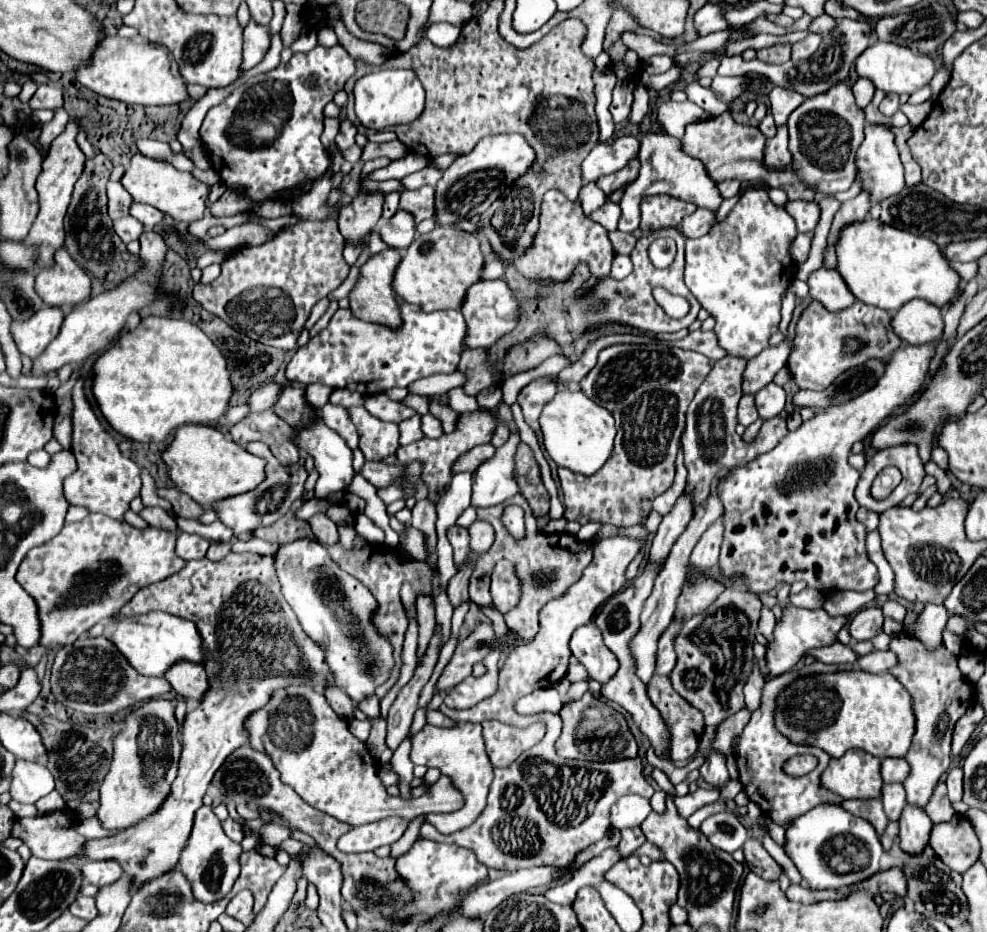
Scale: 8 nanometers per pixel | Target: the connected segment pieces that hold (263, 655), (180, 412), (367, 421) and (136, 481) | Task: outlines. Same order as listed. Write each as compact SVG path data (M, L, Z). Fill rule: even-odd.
M230 552L220 562L210 562L208 558L192 560L166 580L138 590L132 600L122 606L124 616L138 616L152 610L162 610L196 622L200 634L204 634L204 668L212 686L200 706L186 714L178 778L164 806L160 806L152 818L140 822L140 826L132 826L132 830L86 840L82 856L76 858L78 866L86 862L114 860L126 874L136 878L136 886L142 886L144 880L176 866L180 850L188 842L194 814L202 806L202 796L206 794L214 772L226 756L248 742L248 734L244 734L244 718L248 718L252 710L264 706L272 690L296 682L310 686L320 684L324 688L332 682L324 652L320 652L320 646L304 634L280 592L274 556Z
M144 318L136 330L124 332L94 364L94 398L110 426L136 442L160 444L184 424L212 424L224 418L234 386L220 348L192 322L172 318Z
M364 406L348 408L352 422L360 434L360 450L364 452L366 460L382 460L396 452L398 444L398 424L384 422L372 416Z
M84 378L74 386L72 402L72 452L78 460L78 470L64 480L64 496L72 506L84 506L90 512L100 512L118 522L124 522L124 514L130 510L130 502L140 496L140 466L122 456L116 438L108 434L102 422L96 418L90 402L84 396Z

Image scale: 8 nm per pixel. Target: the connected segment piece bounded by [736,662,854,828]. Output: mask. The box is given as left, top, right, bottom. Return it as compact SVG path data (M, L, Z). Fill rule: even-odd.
M814 662L810 666L802 666L802 668L794 668L790 672L780 674L778 678L770 678L764 684L764 694L762 694L762 704L758 710L752 712L750 722L746 724L742 736L740 736L740 744L736 748L736 760L738 760L738 770L740 770L740 782L744 784L744 790L748 794L748 798L752 802L756 802L764 816L772 818L776 824L780 824L782 828L788 826L788 822L792 822L792 818L808 812L812 806L820 804L820 802L830 802L830 804L840 804L842 798L824 790L820 786L820 774L824 772L824 768L830 762L830 756L816 748L816 746L802 746L802 744L792 744L788 742L788 738L784 734L780 734L774 726L774 712L776 712L776 696L780 696L790 682L810 676L810 674L832 674L832 672L848 672L854 670L852 664L822 664L822 662ZM798 754L814 754L818 758L818 766L804 774L804 776L790 776L784 772L784 762L790 760L792 756Z

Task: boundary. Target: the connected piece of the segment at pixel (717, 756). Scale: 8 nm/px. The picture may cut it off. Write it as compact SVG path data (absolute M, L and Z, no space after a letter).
M706 726L704 734L700 738L700 748L698 748L698 752L702 752L702 756L704 756L704 764L700 766L700 776L710 786L722 788L730 780L730 776L726 770L726 756L712 748L714 738L716 738L716 726Z

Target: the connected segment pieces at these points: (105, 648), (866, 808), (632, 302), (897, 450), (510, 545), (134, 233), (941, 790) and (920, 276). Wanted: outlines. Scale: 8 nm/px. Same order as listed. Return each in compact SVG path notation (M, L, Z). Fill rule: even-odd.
M88 634L80 636L74 644L64 646L56 652L52 664L52 694L64 706L84 712L84 714L118 714L140 702L150 702L172 692L172 686L166 678L148 678L138 674L130 662L116 650L116 646L106 638L90 638Z
M844 800L840 806L844 810L848 810L850 814L868 820L880 836L884 834L886 826L888 826L888 818L882 812L882 802L880 800Z
M656 234L656 236L668 236L678 244L678 254L676 254L674 262L668 268L654 268L654 264L648 258L648 246L654 240L654 236L640 238L636 248L630 254L630 258L634 262L634 272L628 278L624 278L624 280L614 280L610 276L600 278L598 286L594 286L590 292L580 292L580 296L572 302L570 322L572 322L572 334L574 336L580 336L588 330L594 330L594 326L602 326L606 322L622 322L622 324L628 324L628 326L634 326L634 328L640 328L646 332L676 332L676 330L688 328L696 320L698 310L702 306L696 298L692 298L692 292L684 284L684 242L686 242L686 238L682 234ZM656 286L666 288L670 294L684 296L690 302L690 312L680 320L670 318L660 308L660 304L656 304L656 300L652 296L652 290Z
M894 446L892 450L880 450L876 452L868 462L864 472L860 474L860 482L856 486L856 500L860 506L872 510L872 512L884 512L892 506L892 500L882 500L878 502L876 498L872 498L870 494L870 486L876 478L876 474L884 468L884 466L896 466L902 472L902 482L898 484L898 488L894 490L894 506L900 504L900 500L906 498L906 494L918 492L922 478L924 478L924 462L918 456L916 446Z
M516 494L514 498L510 498L504 504L496 504L496 506L490 506L490 508L478 508L476 512L478 512L478 518L488 518L488 522L492 522L492 526L496 526L496 542L492 544L492 550L488 552L488 558L484 558L484 562L480 562L480 566L476 566L476 574L472 574L470 600L476 602L476 604L480 604L480 606L494 606L492 598L488 594L488 582L490 582L494 564L498 560L502 560L502 558L514 562L518 578L522 582L522 598L520 598L520 602L518 602L516 608L512 608L510 612L504 614L504 622L512 630L516 630L516 634L520 638L524 638L524 640L532 640L536 636L540 608L548 600L564 594L564 590L568 590L568 586L572 586L574 582L580 580L580 574L584 572L584 568L590 562L590 554L592 554L594 542L598 542L600 538L604 538L608 534L618 534L618 528L612 526L612 524L604 524L602 530L596 534L596 538L590 540L590 542L578 542L570 534L540 534L540 532L536 532L536 520L534 520L532 510L530 510L530 506L528 506L528 502L524 500L522 494ZM508 504L518 504L526 512L526 538L524 540L514 540L506 532L502 520L500 520L502 512L504 512L504 508Z
M126 216L126 218L120 218L120 220L114 222L114 230L116 230L116 234L122 238L122 242L128 244L128 242L140 238L140 234L144 232L144 226L142 226L136 218Z
M940 780L928 806L926 806L926 814L930 816L930 820L934 824L938 822L948 822L952 816L954 816L954 808L952 808L952 802L948 800L948 794L946 794L946 782Z
M864 220L848 226L840 234L836 254L838 272L848 282L852 294L860 302L878 306L890 314L912 298L922 298L942 308L956 300L962 292L958 272L950 266L936 242L876 220Z

